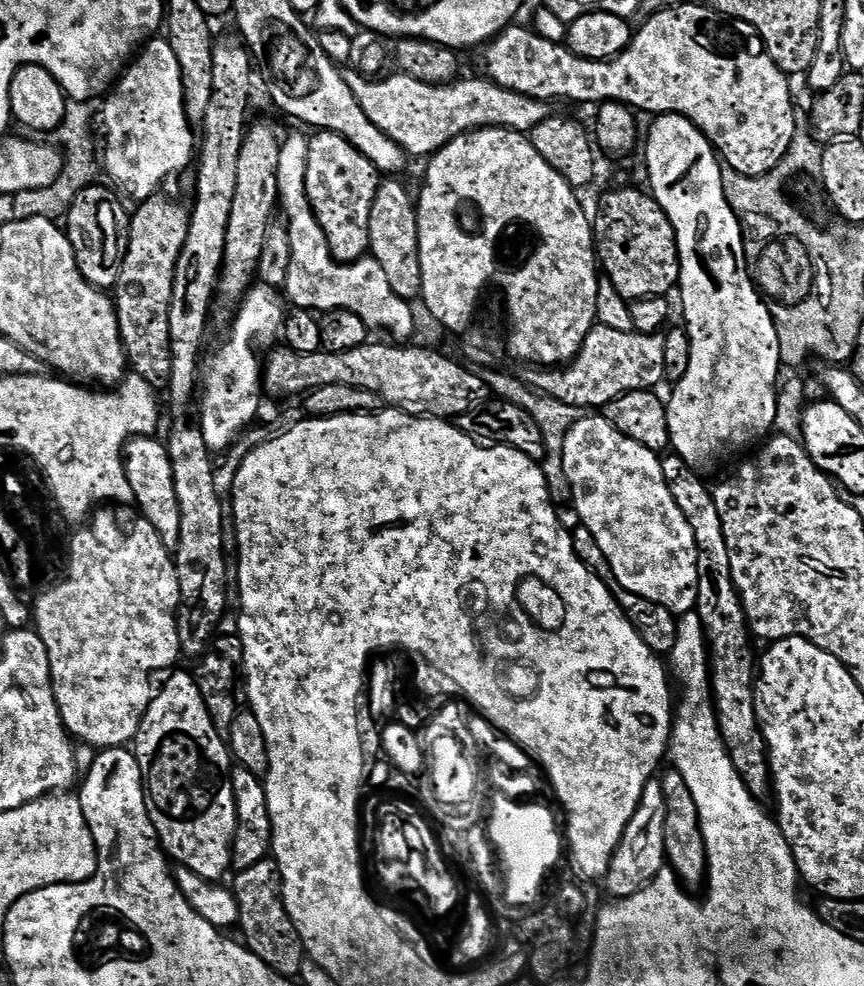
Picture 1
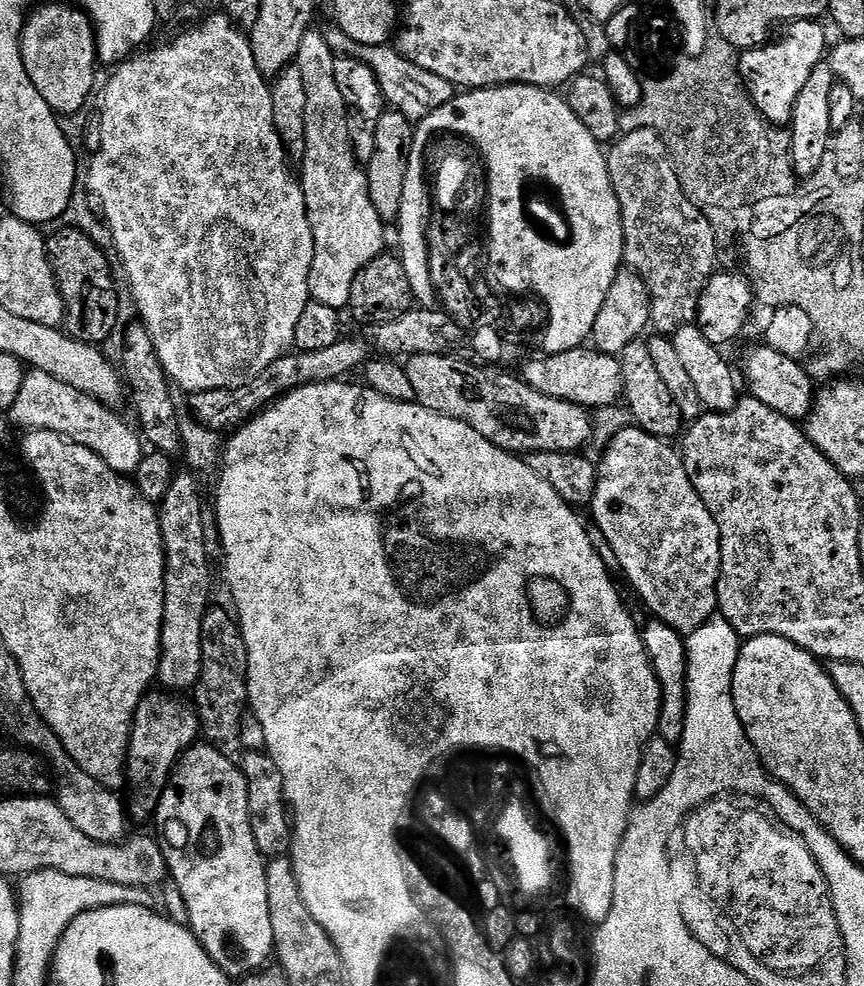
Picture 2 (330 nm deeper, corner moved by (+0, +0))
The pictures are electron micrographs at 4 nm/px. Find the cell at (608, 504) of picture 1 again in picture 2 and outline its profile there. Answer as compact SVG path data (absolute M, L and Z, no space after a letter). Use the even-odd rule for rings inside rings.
M629 426L624 428L612 441L608 444L608 449L604 452L604 461L599 461L598 471L596 473L596 493L590 505L590 511L594 519L595 527L602 530L602 534L606 534L606 542L610 542L614 554L618 554L618 562L620 563L620 572L622 576L632 583L634 591L640 595L640 600L653 613L655 619L664 621L671 628L675 628L681 634L691 634L697 630L703 629L703 624L711 618L712 614L717 611L716 603L716 583L719 580L720 572L720 527L710 514L710 510L706 508L705 502L694 490L694 486L690 482L690 478L684 469L684 461L681 453L671 448L671 443L665 442L661 437L652 436L649 432L643 432L641 428Z

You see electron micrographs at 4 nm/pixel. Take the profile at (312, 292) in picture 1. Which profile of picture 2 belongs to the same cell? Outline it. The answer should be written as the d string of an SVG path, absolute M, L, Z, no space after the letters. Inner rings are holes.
M310 30L298 46L295 67L302 70L302 83L306 86L306 138L304 155L298 164L298 179L310 218L311 233L314 234L314 262L310 266L310 296L315 303L334 309L350 305L350 294L358 274L370 262L374 262L385 251L384 229L386 224L380 220L378 210L370 198L368 174L365 165L356 158L352 149L352 139L348 129L348 108L344 104L344 88L338 86L334 78L334 66L338 59L328 45L323 31Z

